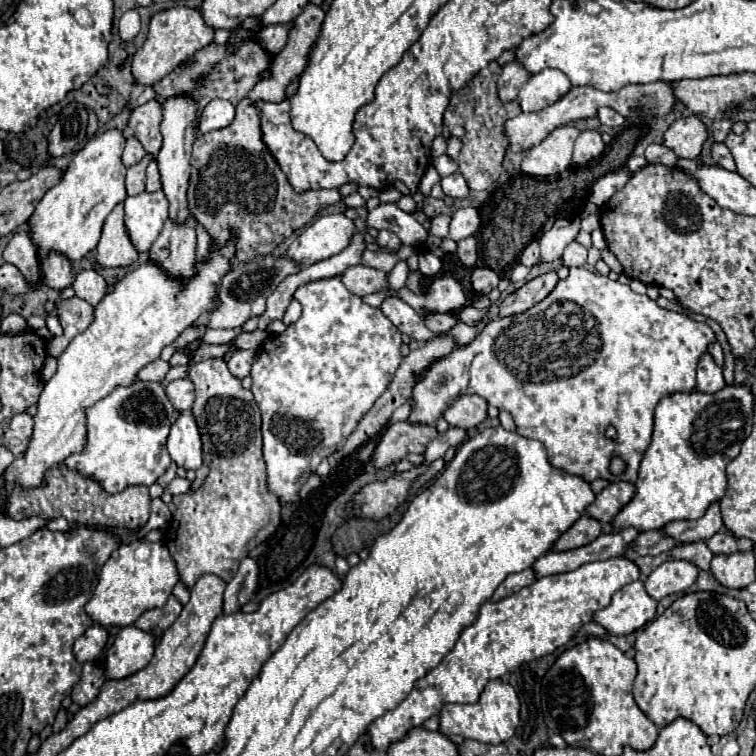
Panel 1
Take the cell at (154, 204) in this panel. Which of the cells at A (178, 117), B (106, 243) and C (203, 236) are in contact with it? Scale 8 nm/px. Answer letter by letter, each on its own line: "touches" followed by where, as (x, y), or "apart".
A: touches (168, 201)
B: touches (127, 231)
C: apart

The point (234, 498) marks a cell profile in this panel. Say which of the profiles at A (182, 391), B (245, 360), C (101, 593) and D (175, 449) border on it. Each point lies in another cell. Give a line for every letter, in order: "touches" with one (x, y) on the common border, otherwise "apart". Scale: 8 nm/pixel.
A: touches (193, 388)
B: touches (231, 373)
C: touches (174, 561)
D: touches (200, 435)

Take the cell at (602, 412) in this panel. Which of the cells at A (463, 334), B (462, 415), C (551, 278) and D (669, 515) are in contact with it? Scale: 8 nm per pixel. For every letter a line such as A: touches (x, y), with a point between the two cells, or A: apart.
A: touches (469, 343)
B: touches (465, 394)
C: touches (532, 306)
D: touches (653, 426)

